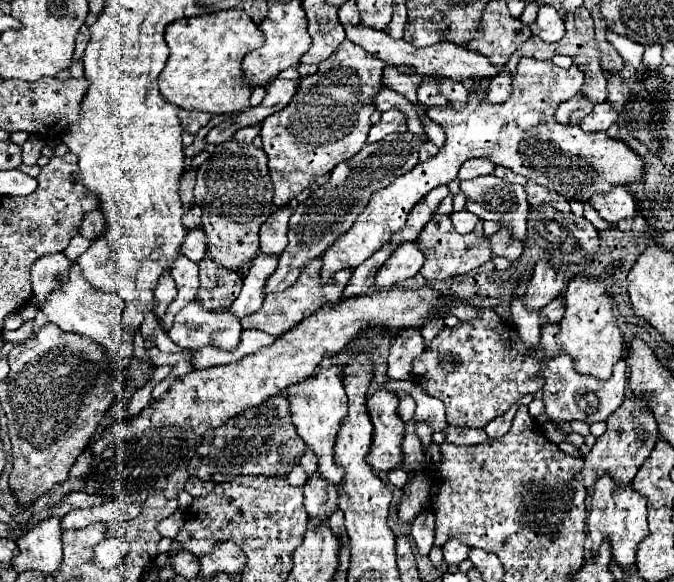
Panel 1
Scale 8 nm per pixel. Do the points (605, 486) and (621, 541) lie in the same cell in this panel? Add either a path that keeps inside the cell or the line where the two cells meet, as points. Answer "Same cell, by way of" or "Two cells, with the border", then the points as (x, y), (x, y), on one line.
Same cell, by way of (609, 500), (619, 531)

